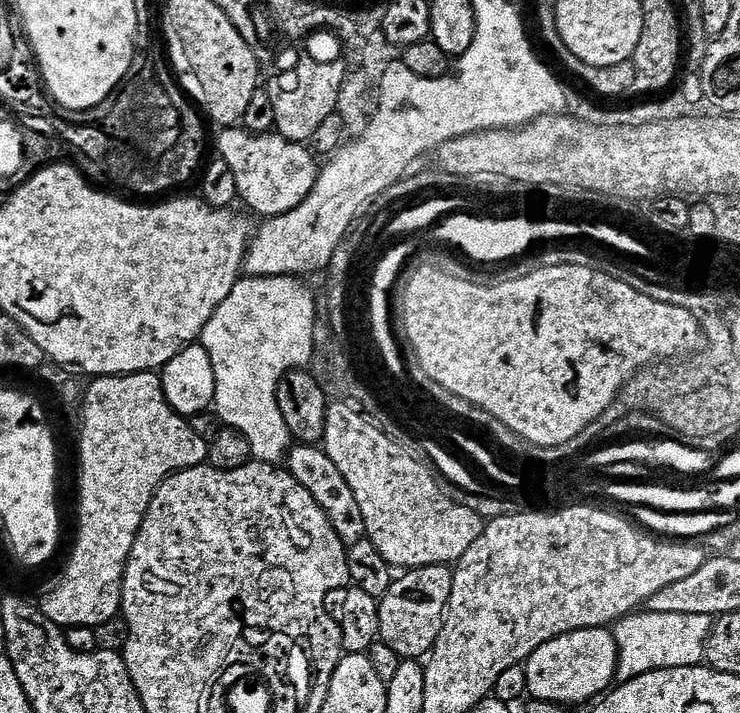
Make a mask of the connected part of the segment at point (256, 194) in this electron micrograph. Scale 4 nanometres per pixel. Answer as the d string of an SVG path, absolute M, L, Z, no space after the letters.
M228 126L216 140L216 148L219 159L230 166L230 174L234 174L236 183L236 195L249 208L249 213L257 212L260 218L269 218L284 215L288 211L294 210L300 203L314 190L317 180L318 163L317 157L303 143L295 140L287 140L279 134L257 134L249 132L243 126Z

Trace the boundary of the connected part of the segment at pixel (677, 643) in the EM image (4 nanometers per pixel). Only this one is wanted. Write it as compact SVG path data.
M637 610L616 621L616 680L633 680L656 668L695 668L706 660L713 617L706 614L658 614Z

